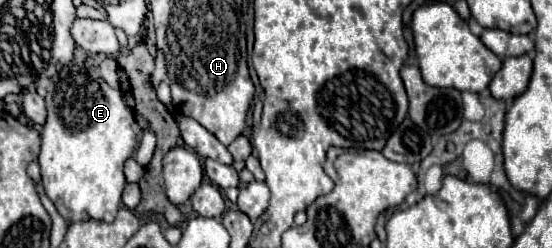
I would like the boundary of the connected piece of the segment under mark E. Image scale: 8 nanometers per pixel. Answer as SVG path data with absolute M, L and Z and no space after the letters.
M69 63L49 83L45 107L47 121L41 131L39 167L47 197L67 221L85 221L85 217L113 219L125 187L121 167L137 145L131 127L135 117L123 101L123 93L109 87L95 67Z

